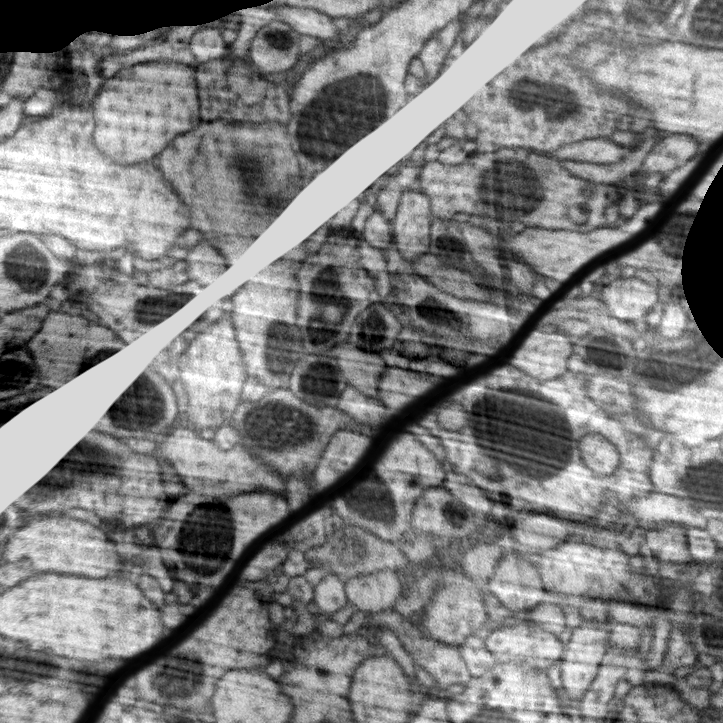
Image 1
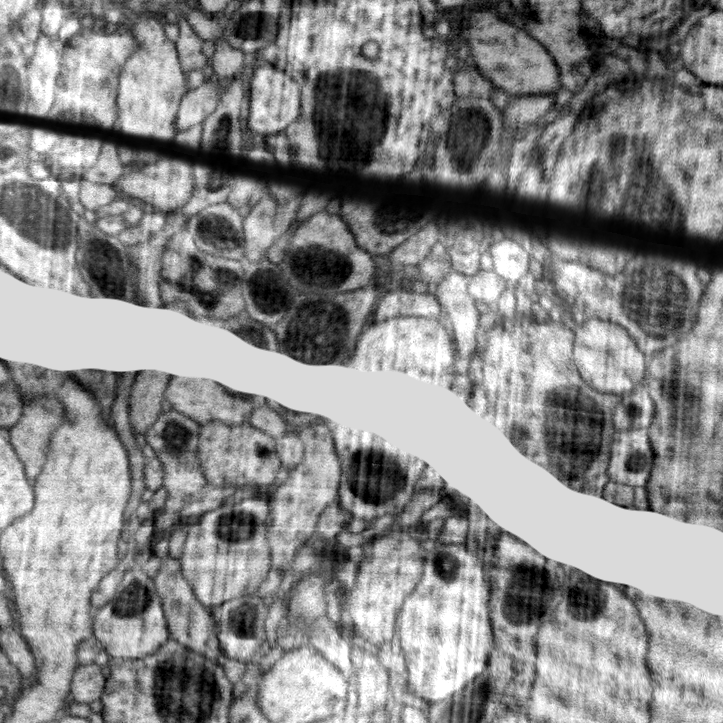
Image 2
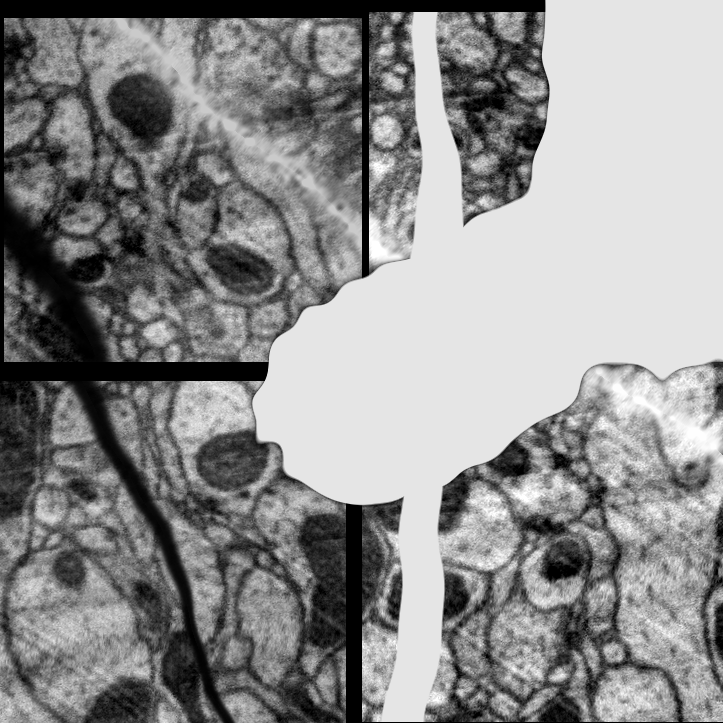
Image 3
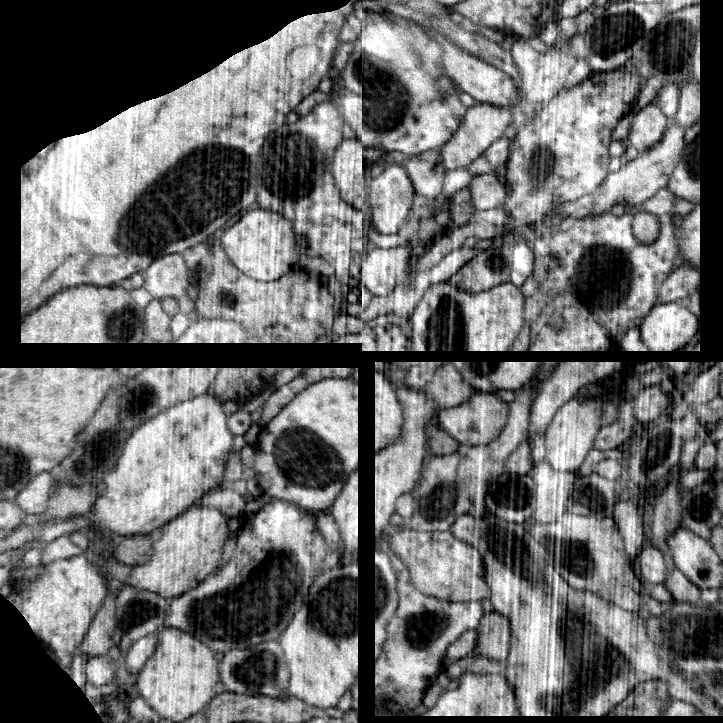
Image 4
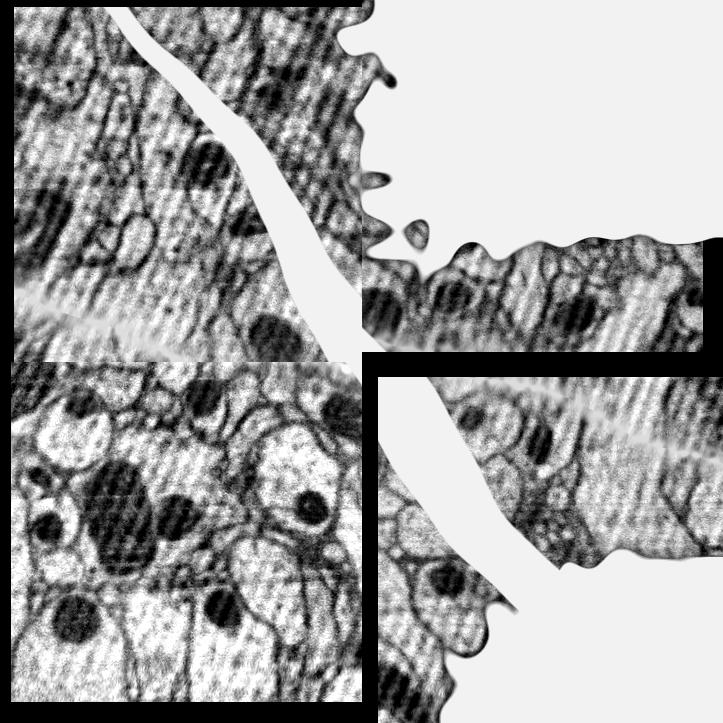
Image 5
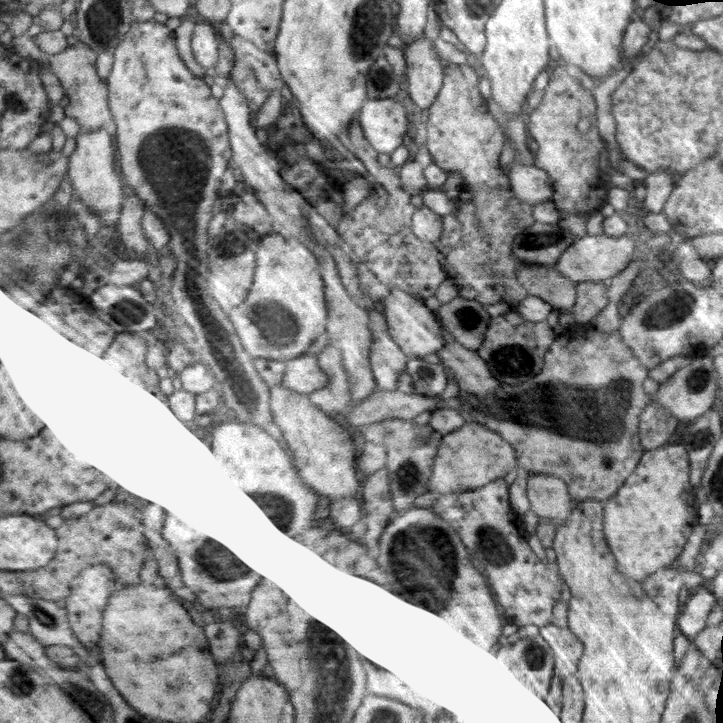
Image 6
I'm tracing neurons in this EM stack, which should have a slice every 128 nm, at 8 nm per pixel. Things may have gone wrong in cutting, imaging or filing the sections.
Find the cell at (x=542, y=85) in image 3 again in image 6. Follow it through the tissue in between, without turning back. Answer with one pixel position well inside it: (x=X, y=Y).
(x=533, y=185)

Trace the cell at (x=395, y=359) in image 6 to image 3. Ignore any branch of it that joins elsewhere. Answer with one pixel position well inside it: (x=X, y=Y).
(x=241, y=69)

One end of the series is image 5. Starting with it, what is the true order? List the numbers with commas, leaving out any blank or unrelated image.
5, 2, 1, 4, 3, 6

